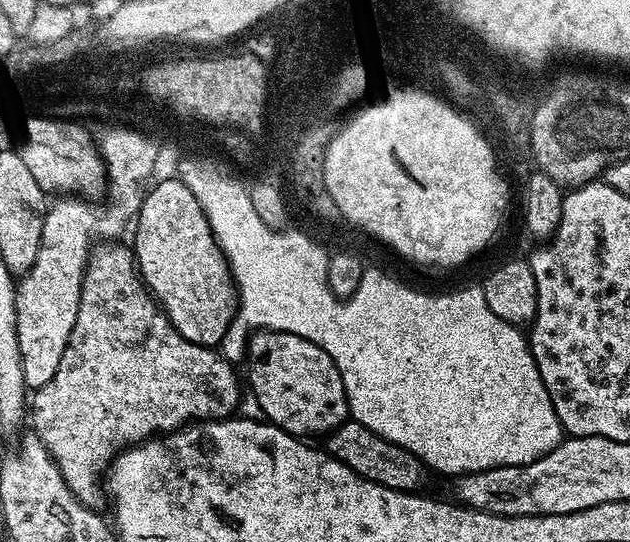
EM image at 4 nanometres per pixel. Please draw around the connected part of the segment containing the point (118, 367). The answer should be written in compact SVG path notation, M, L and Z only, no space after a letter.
M103 244L98 247L92 253L91 257L87 260L87 271L83 274L83 287L81 288L81 296L79 297L79 312L77 314L77 324L73 326L73 332L69 336L69 344L65 348L65 356L61 356L61 364L57 368L57 372L53 376L53 380L49 380L49 384L45 384L41 387L41 389L34 391L30 395L29 398L29 426L31 422L30 429L35 433L37 437L39 437L42 442L45 444L45 448L49 453L51 453L52 460L59 465L59 471L63 473L63 478L67 482L67 487L70 488L71 491L74 492L74 496L83 506L86 506L87 509L99 510L103 507L102 504L106 503L107 496L103 489L103 479L107 470L110 469L111 463L113 463L116 454L120 453L124 448L130 448L133 446L138 446L150 439L152 436L162 436L168 432L174 432L188 424L194 424L200 420L218 420L221 418L229 418L232 417L236 413L235 410L239 406L239 382L241 386L241 378L235 375L236 367L232 365L232 363L228 362L226 358L223 357L222 353L218 349L212 348L210 346L198 346L197 344L193 344L189 340L185 340L181 337L181 335L177 332L177 328L173 328L173 324L167 318L167 314L163 311L162 306L159 305L158 302L155 301L155 297L151 295L150 290L148 290L146 284L143 282L142 278L139 277L139 271L135 264L135 256L134 253L130 249L127 250L123 246L119 246L123 244Z

